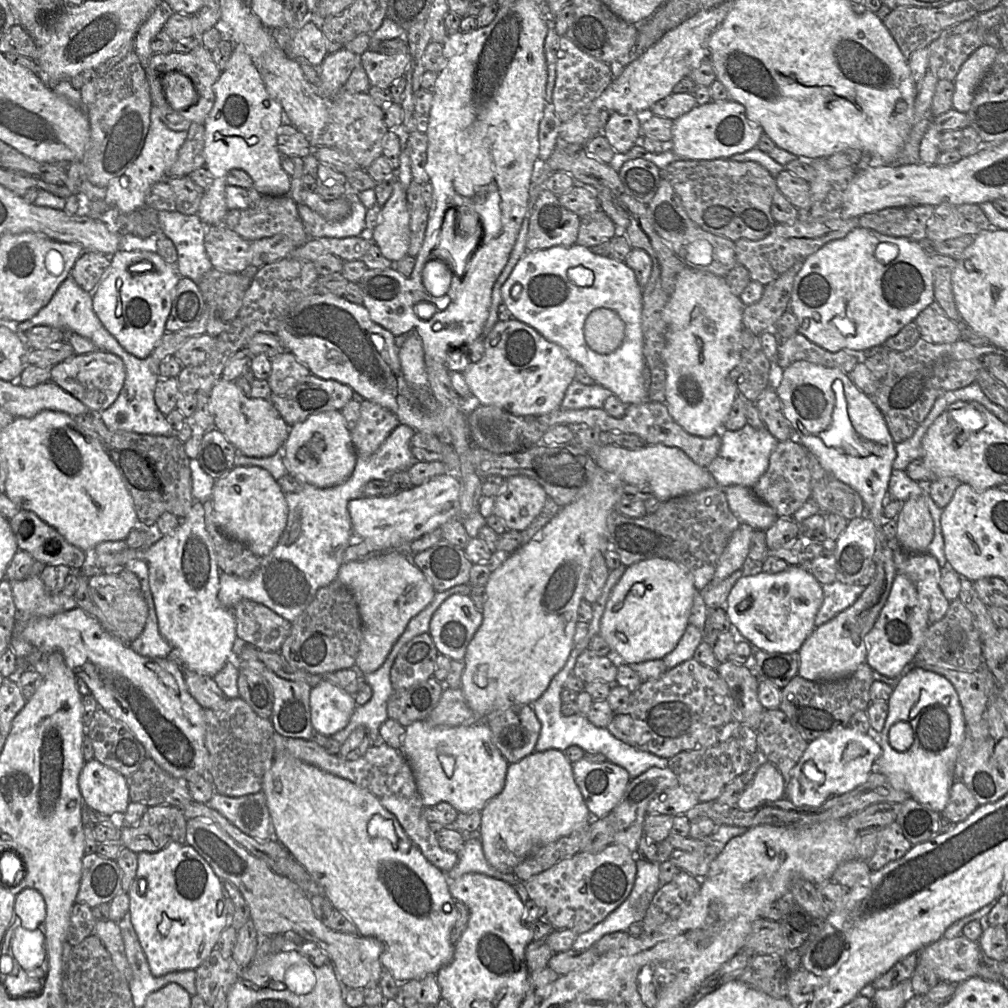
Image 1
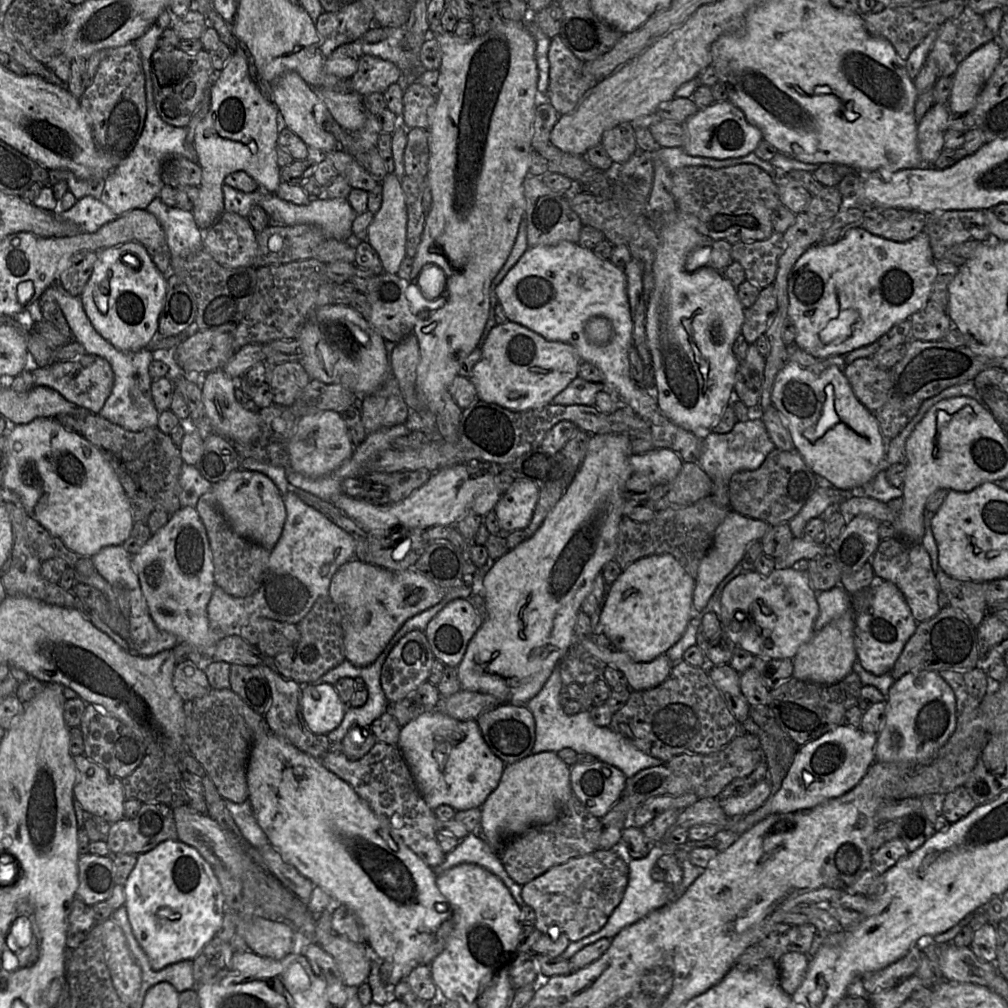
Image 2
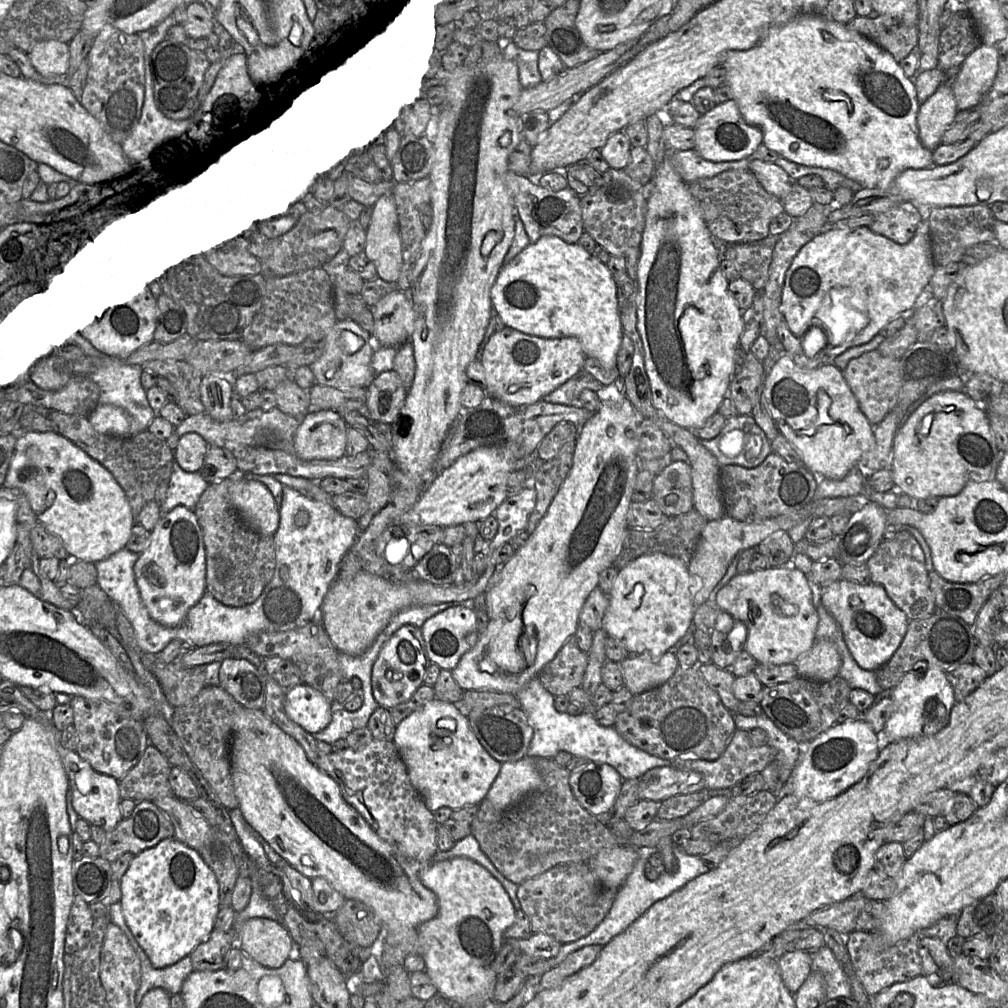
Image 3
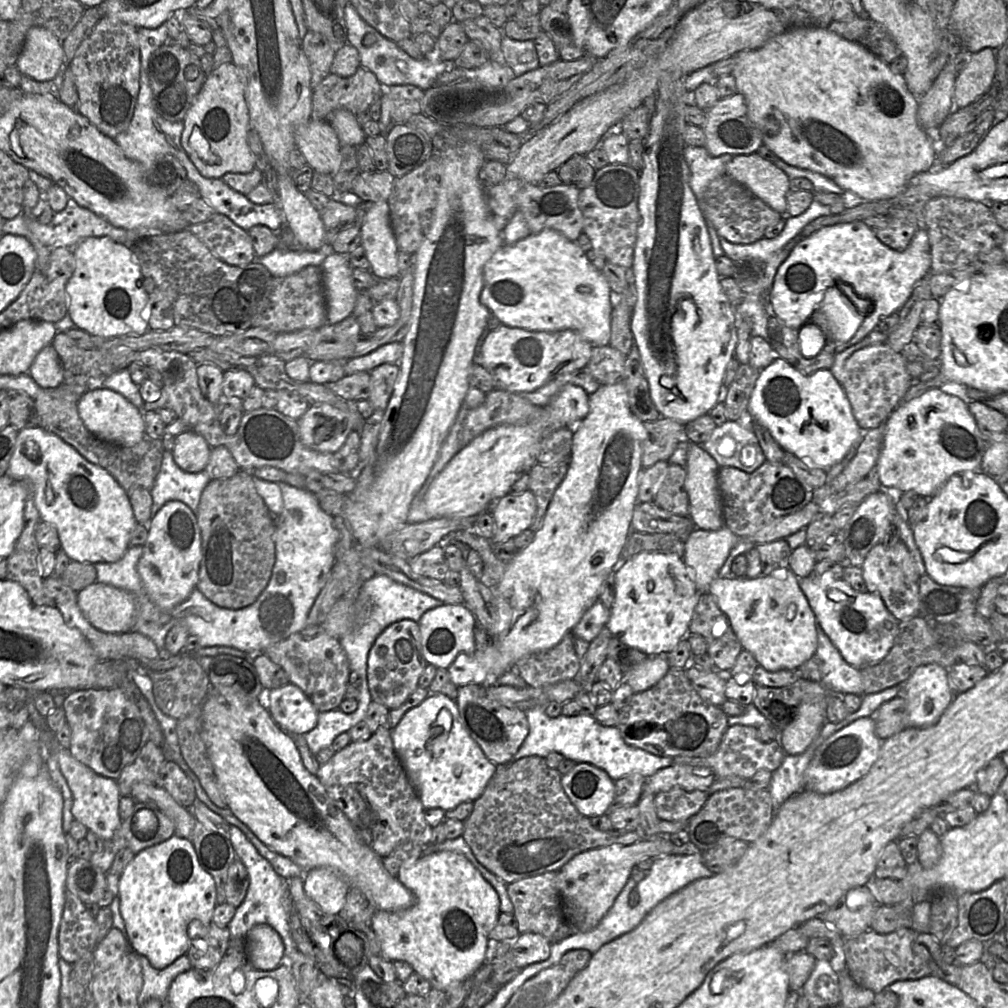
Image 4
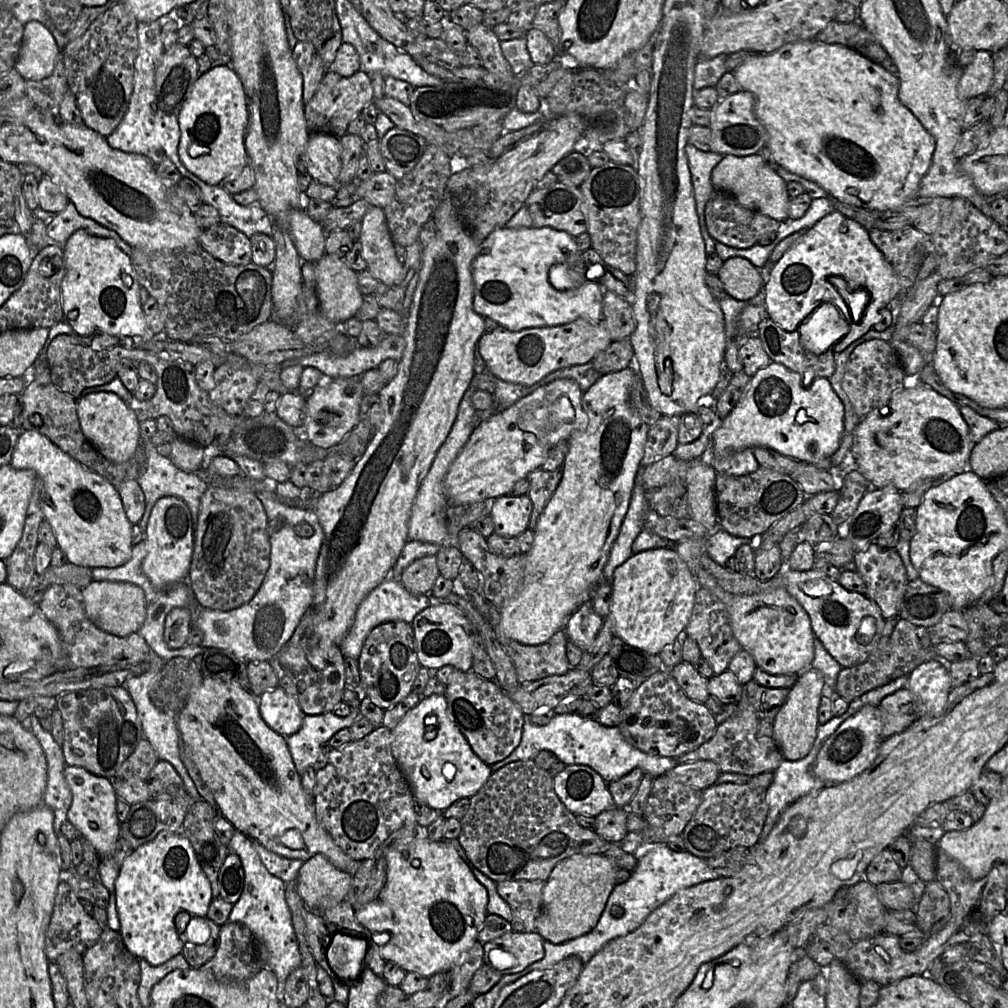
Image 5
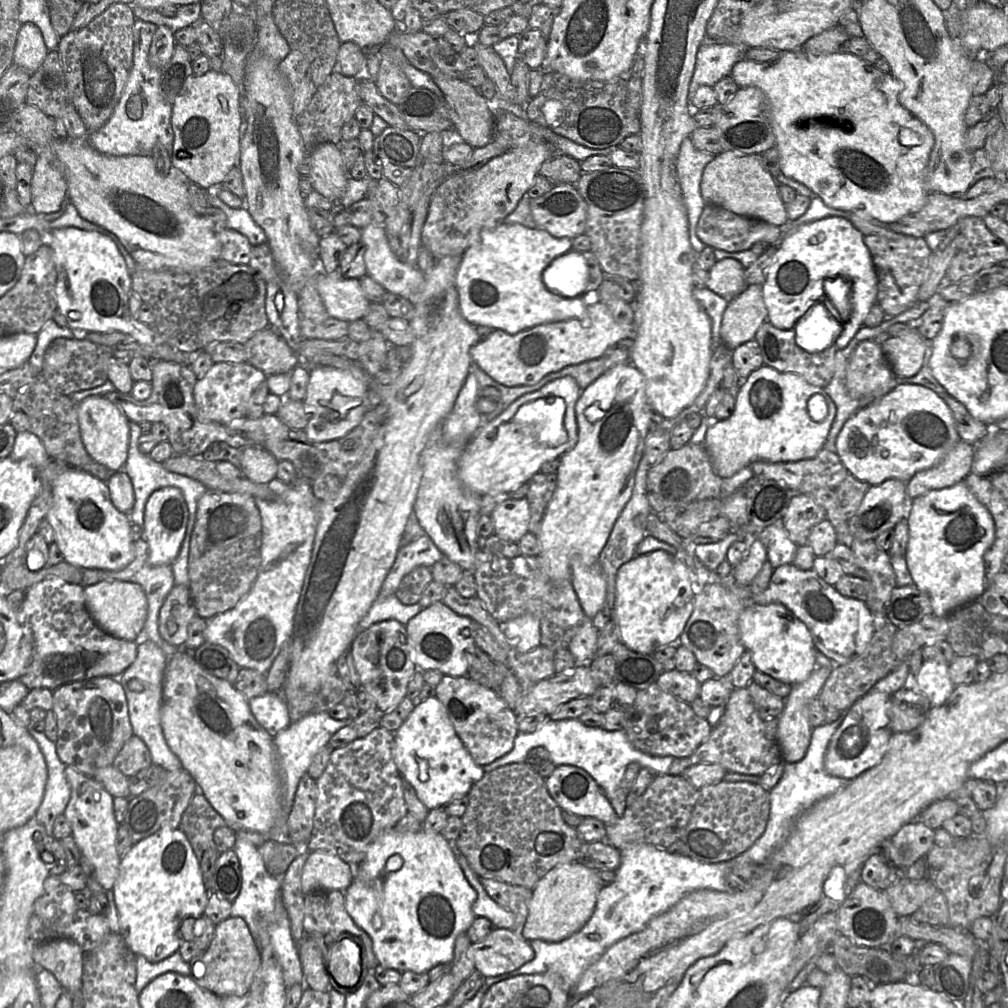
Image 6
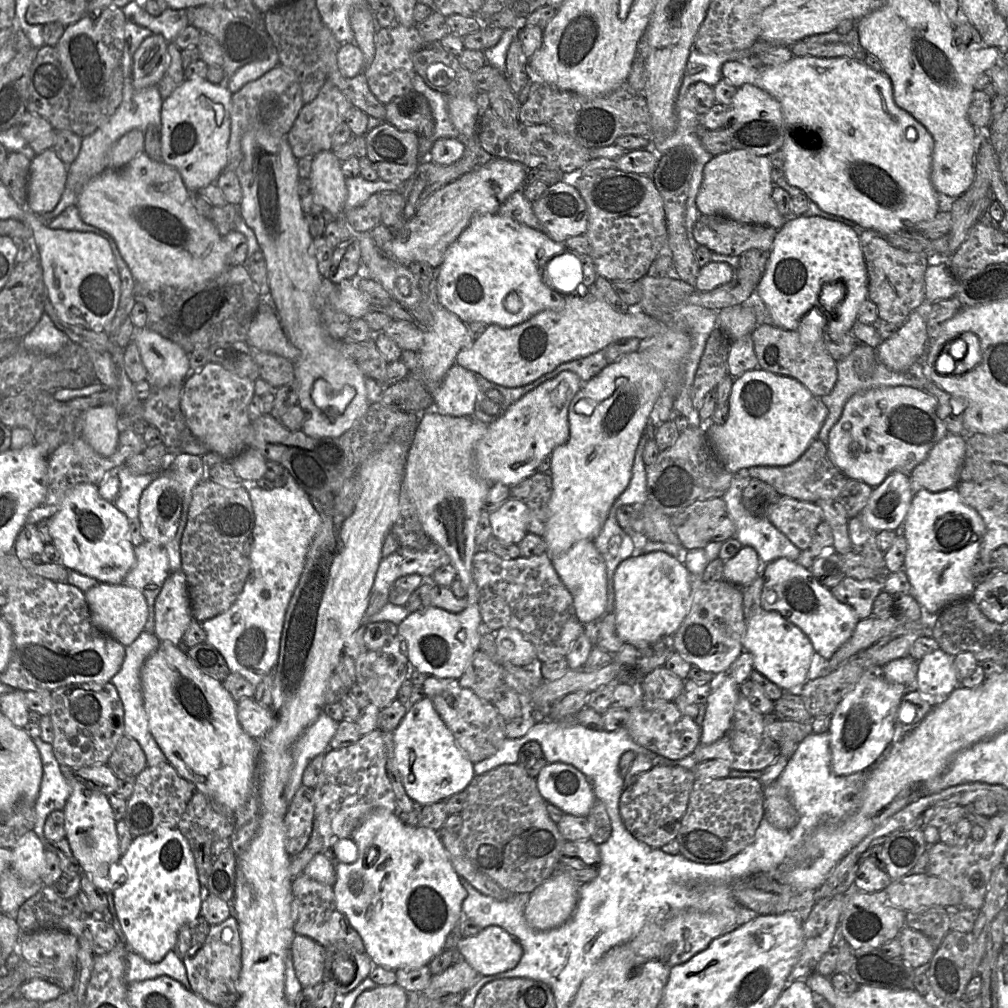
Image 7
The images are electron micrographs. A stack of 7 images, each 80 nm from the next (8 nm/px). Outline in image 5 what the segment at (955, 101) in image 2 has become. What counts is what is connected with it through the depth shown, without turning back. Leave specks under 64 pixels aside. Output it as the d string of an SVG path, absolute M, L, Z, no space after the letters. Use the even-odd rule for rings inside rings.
M976 51L973 61L963 69L958 83L958 94L963 100L985 96L993 79L993 61L990 52Z

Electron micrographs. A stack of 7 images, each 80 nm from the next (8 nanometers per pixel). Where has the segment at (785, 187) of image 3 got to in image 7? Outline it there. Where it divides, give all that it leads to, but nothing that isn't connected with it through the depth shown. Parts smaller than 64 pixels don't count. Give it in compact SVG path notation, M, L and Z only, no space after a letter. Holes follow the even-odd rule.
M732 149L713 156L705 165L696 203L702 214L721 215L741 223L770 226L779 230L786 218L780 214L772 198L773 189L767 156Z

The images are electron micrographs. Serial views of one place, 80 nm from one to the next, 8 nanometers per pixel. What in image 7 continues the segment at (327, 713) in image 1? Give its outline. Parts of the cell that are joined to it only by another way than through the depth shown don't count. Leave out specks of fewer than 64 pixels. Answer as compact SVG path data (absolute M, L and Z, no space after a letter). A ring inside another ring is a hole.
M254 699L237 702L237 717L246 733L256 739L262 739L273 724L270 707L263 707Z

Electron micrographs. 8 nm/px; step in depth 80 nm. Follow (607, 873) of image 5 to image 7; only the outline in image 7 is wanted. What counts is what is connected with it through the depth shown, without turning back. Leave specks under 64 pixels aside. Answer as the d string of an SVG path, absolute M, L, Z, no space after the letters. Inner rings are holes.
M555 873L530 893L524 915L528 925L547 931L564 924L572 916L578 900L579 884L563 873Z

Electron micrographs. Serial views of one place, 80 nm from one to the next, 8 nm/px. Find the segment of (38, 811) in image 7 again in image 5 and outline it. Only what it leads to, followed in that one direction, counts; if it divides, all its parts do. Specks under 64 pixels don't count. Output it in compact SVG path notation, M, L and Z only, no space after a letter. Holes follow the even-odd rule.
M34 714L31 732L39 741L47 762L47 784L44 792L43 805L54 812L53 828L56 836L62 834L61 826L67 820L68 810L72 803L72 792L65 779L66 766L61 746L53 739L51 732L45 730L40 719Z

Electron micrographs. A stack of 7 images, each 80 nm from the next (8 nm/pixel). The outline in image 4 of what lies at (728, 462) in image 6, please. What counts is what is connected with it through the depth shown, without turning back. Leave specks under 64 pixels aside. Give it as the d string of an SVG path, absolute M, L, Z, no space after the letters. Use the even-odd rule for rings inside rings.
M780 357L760 369L759 378L749 400L748 413L754 422L769 430L786 452L823 469L829 469L840 463L863 436L845 391L831 370L821 369L805 375Z

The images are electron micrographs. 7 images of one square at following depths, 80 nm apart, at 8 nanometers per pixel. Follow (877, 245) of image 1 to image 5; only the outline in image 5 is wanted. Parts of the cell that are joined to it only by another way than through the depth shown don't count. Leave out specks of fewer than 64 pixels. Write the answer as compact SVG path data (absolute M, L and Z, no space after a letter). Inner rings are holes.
M833 211L809 228L773 266L765 279L764 291L768 317L787 332L798 331L801 323L812 313L816 313L816 316L830 315L830 327L834 334L837 337L841 334L841 338L832 347L838 354L873 329L880 310L888 308L900 294L900 285L892 267L870 240L869 231L840 212ZM821 289L832 289L841 297L842 302L837 304L835 298L829 296L829 290Z

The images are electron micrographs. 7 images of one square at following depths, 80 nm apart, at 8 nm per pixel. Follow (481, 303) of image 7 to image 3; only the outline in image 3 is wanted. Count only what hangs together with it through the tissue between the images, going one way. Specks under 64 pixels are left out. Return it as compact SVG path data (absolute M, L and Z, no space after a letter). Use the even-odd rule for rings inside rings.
M553 235L531 242L511 261L504 263L490 291L493 309L506 326L527 334L561 338L576 337L586 356L598 359L607 369L617 367L617 356L624 336L617 297L617 283L608 266L578 243L568 243Z

